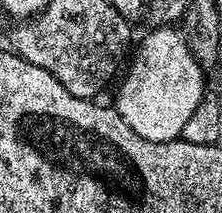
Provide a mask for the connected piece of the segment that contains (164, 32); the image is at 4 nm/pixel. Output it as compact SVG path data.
M155 26L150 29L150 32L143 37L142 44L139 47L137 44L136 50L121 76L122 84L120 84L121 79L117 84L119 87L116 109L120 113L120 117L124 121L128 121L128 125L132 125L132 129L136 129L136 133L140 133L140 137L157 143L172 141L181 136L188 119L204 102L202 94L206 91L206 79L202 76L204 74L202 64L191 53L190 46L186 43L185 34L181 30L174 30L176 29L173 26Z

